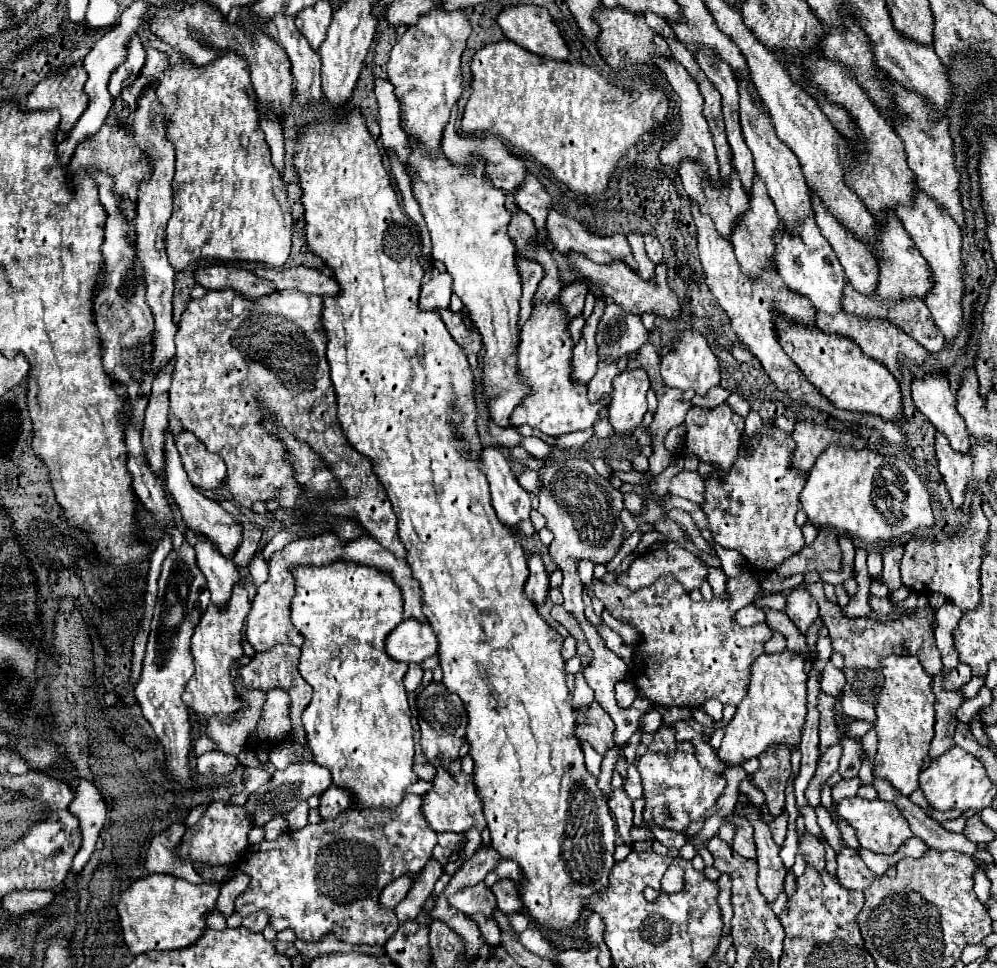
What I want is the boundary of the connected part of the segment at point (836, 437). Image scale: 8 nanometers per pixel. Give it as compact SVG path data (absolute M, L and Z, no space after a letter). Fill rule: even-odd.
M797 422L793 430L793 440L797 442L793 466L803 472L809 472L817 456L831 444L843 444L857 450L863 450L867 446L865 440L857 434L837 432L827 424L815 424L815 422Z

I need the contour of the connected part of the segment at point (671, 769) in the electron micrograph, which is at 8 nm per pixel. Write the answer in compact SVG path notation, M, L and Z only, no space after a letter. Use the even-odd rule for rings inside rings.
M677 742L673 754L645 752L637 762L637 770L645 792L643 820L655 822L659 828L667 830L685 830L691 822L699 820L717 802L725 788L725 778L721 774L713 774L699 766L691 742Z

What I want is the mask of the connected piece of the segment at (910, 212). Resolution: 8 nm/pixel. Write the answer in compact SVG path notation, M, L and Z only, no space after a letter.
M915 188L915 196L911 206L897 206L897 218L903 222L907 234L915 242L917 250L921 256L929 262L929 268L933 270L933 290L929 292L929 298L925 298L927 308L933 314L935 324L939 330L945 334L945 340L951 342L951 338L957 336L959 332L959 322L961 322L961 300L963 300L963 262L961 262L961 228L933 198L927 194L921 194L919 188Z

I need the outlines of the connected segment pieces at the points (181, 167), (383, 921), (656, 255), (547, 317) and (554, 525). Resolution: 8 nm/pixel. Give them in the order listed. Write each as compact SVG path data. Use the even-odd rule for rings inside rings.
M223 52L217 56L217 60L205 64L205 66L195 66L191 60L183 58L179 64L171 66L163 78L159 80L159 88L157 88L157 96L159 102L163 106L173 106L169 118L167 118L167 138L175 144L177 150L177 172L173 178L173 216L169 220L167 226L167 254L169 254L169 262L175 270L185 268L191 262L201 260L203 256L227 256L227 260L249 260L249 262L261 262L267 266L283 266L289 258L291 252L291 236L293 236L293 218L291 218L291 206L287 202L287 188L285 182L281 178L281 172L271 164L271 152L269 146L265 142L265 134L259 126L259 114L257 114L257 96L255 90L251 86L251 78L249 78L249 62L243 56L237 56L235 52Z
M407 794L401 800L401 806L395 810L345 810L333 820L323 820L321 824L309 824L303 830L289 830L277 840L265 840L253 844L245 850L243 858L229 866L205 866L195 864L195 872L209 882L225 884L235 874L245 872L249 876L249 886L235 898L235 912L245 918L251 912L265 910L269 914L269 924L281 930L293 930L299 940L317 942L327 934L335 934L339 940L349 944L369 944L385 946L389 936L399 928L397 916L393 910L379 906L381 890L401 874L417 874L431 858L431 852L437 844L437 836L429 830L425 816L421 814L421 796Z
M651 234L645 236L645 250L647 250L651 262L661 264L661 260L663 260L663 252L661 252L661 244L659 244L659 240L657 240L655 236L651 236Z
M541 300L533 304L529 320L521 326L521 344L519 344L519 370L523 378L533 386L535 394L525 398L525 402L513 412L513 426L529 424L547 436L561 436L577 430L587 430L597 420L597 414L609 406L609 398L601 402L589 402L587 384L571 378L573 366L573 340L569 334L569 320L565 306L559 300Z
M581 458L547 460L547 466L539 470L543 488L539 492L539 512L547 518L547 528L555 540L549 552L563 572L561 592L581 592L577 574L579 560L591 560L593 564L607 564L621 550L625 526L619 518L623 510L623 496L611 486L611 482L595 472L595 468Z

